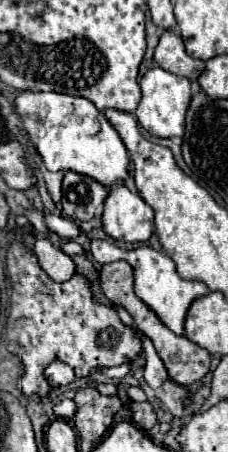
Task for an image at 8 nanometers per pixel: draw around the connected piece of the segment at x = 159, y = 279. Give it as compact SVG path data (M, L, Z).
M92 240L92 256L100 264L118 260L128 262L134 268L134 278L136 278L134 280L134 292L136 292L136 296L142 298L174 334L184 334L184 318L186 318L186 312L188 312L190 304L198 296L208 294L208 286L204 282L180 278L172 258L166 256L164 252L160 252L160 250L150 248L150 246L124 250L124 248L118 248L116 244L110 244L108 240Z

